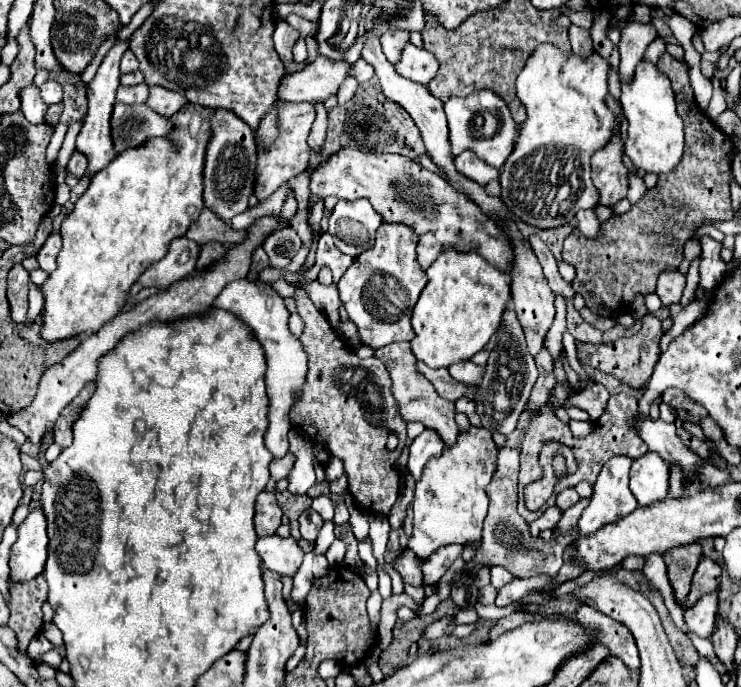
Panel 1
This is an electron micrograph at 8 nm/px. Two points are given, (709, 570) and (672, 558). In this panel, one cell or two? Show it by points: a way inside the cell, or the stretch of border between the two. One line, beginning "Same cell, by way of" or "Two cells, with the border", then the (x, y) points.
Two cells, with the border (685, 606), (693, 575), (696, 573), (696, 568), (703, 557)

